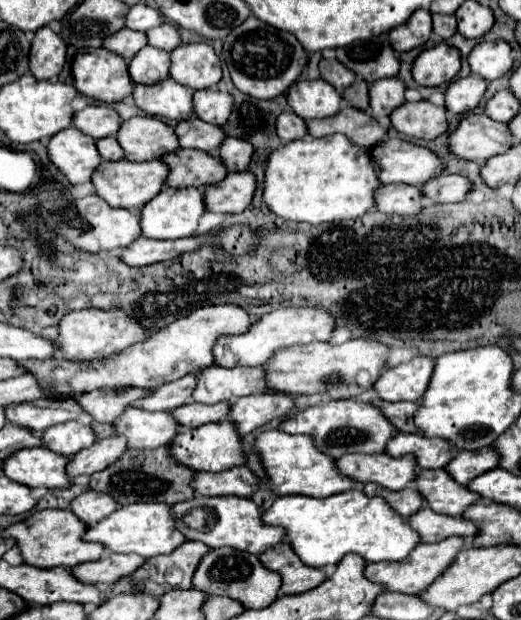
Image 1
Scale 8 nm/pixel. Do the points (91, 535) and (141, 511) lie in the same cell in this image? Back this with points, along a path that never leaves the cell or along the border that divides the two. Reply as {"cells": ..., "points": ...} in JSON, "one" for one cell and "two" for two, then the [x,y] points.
{"cells":"one","points":[[119,537]]}

